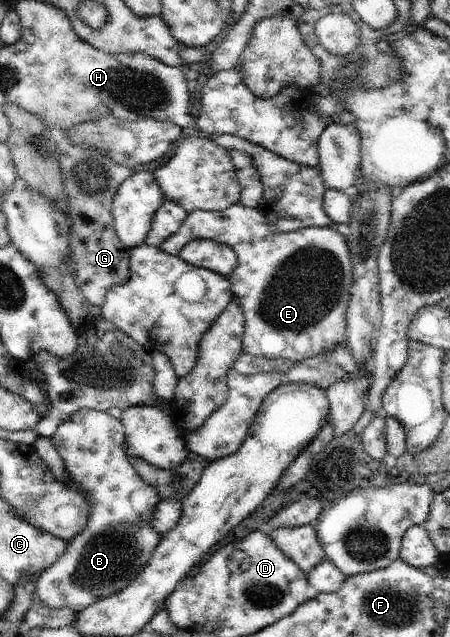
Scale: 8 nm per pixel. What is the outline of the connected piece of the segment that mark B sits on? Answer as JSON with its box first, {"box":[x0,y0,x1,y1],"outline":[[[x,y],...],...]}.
{"box":[35,408,163,612],"outline":[[[81,408],[57,427],[52,438],[72,480],[78,482],[76,488],[89,502],[90,515],[85,530],[72,538],[59,560],[40,574],[35,597],[49,608],[71,608],[78,612],[97,600],[123,592],[149,564],[155,546],[163,538],[163,535],[151,526],[151,516],[161,498],[157,489],[145,484],[129,462],[124,449],[123,423],[106,411]]]}

